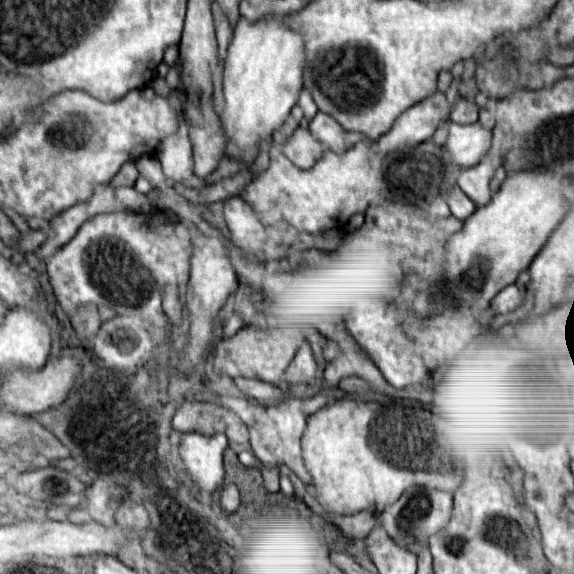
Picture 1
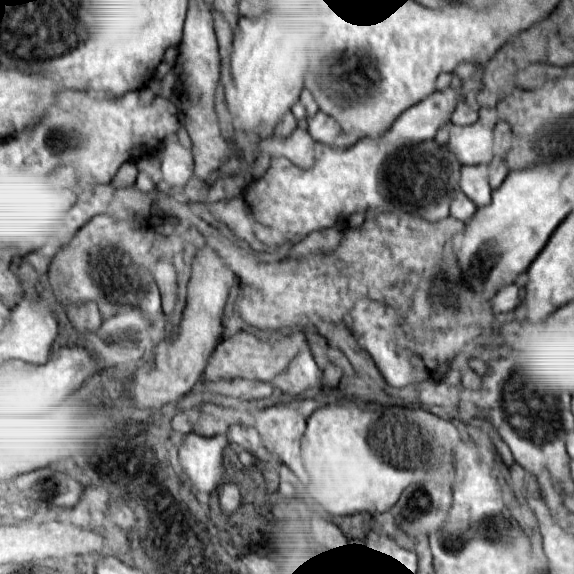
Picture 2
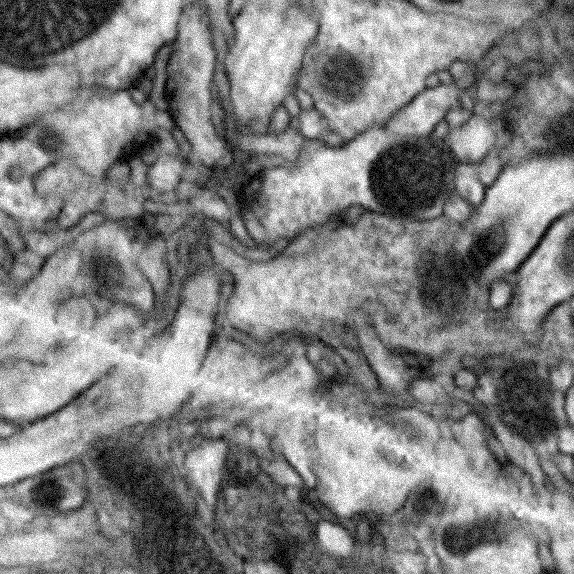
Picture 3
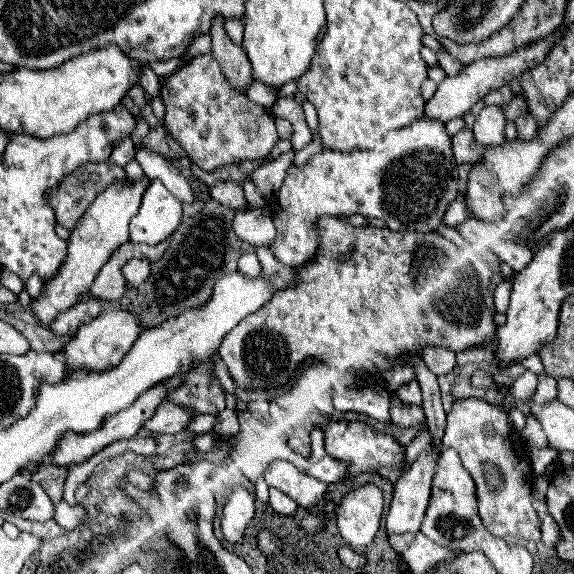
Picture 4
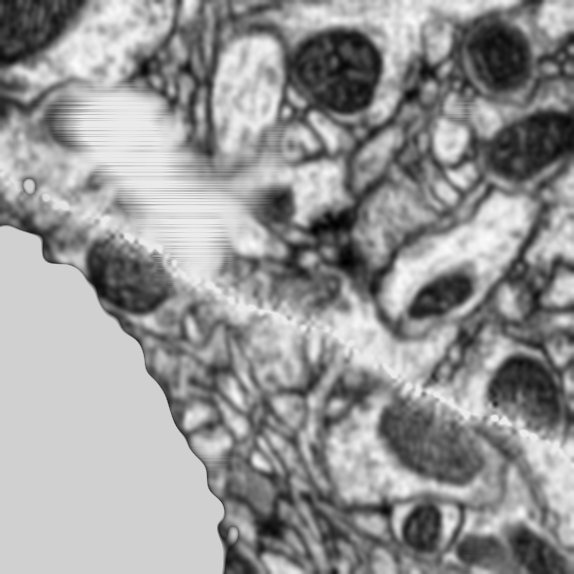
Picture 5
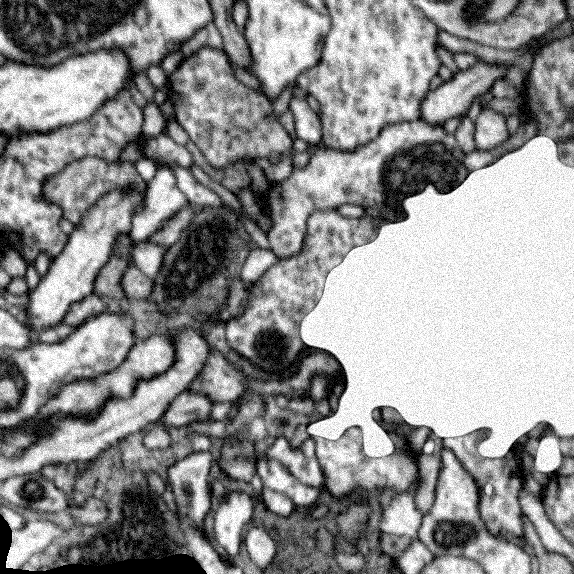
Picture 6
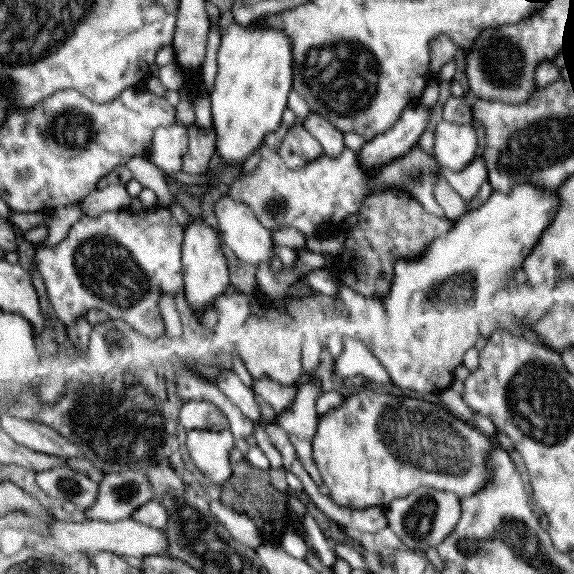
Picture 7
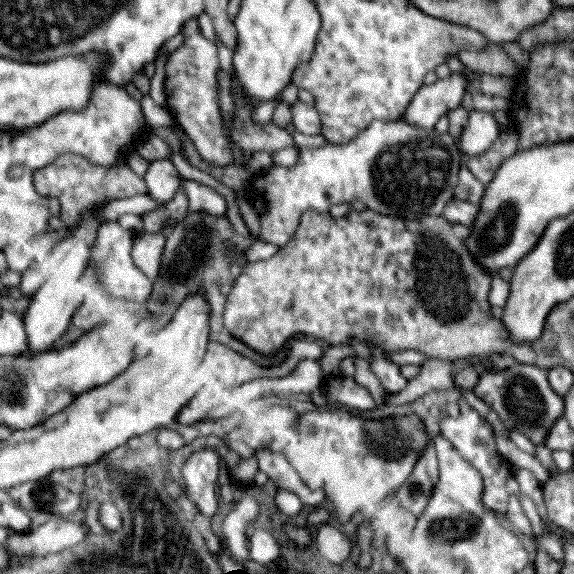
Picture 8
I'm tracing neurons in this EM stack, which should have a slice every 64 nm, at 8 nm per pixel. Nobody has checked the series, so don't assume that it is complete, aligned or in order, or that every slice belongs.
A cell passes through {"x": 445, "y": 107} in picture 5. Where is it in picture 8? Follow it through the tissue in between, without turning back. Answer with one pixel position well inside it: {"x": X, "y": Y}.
{"x": 458, "y": 118}

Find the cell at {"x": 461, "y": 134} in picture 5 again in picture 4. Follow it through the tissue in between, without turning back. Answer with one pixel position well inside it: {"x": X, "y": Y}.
{"x": 489, "y": 130}

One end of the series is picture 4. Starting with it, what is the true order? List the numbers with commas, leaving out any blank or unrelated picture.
4, 6, 8, 3, 2, 1, 7, 5

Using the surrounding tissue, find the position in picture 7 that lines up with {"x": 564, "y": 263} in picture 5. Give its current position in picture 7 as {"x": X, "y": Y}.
{"x": 566, "y": 270}

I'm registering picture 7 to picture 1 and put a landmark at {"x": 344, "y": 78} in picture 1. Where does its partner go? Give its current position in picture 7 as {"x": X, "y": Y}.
{"x": 337, "y": 79}

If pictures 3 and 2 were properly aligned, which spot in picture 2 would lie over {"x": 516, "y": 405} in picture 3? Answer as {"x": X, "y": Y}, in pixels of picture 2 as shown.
{"x": 523, "y": 407}

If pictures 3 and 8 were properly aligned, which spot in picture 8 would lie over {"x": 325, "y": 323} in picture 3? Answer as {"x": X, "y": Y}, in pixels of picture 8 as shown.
{"x": 325, "y": 320}

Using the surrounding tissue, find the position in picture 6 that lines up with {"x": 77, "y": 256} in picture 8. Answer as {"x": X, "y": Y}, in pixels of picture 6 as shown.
{"x": 84, "y": 260}

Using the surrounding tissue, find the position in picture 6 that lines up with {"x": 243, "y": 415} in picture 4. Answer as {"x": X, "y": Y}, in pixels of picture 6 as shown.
{"x": 249, "y": 409}

